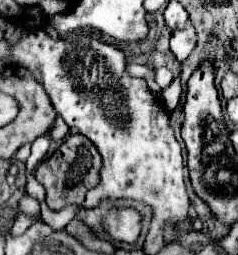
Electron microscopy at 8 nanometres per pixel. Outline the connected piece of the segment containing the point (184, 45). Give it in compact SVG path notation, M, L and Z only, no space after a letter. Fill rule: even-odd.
M191 25L181 31L173 31L171 53L177 57L177 61L185 61L189 57L189 53L195 49L195 41L197 41L197 33Z

